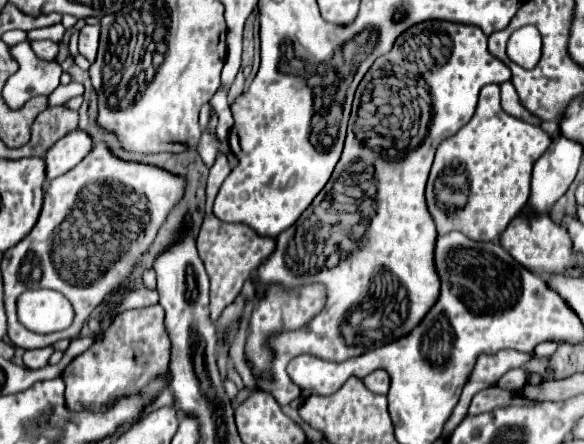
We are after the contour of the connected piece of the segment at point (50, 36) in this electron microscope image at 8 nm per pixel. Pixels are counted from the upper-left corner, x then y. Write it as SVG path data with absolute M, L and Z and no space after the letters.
M52 24L48 28L28 32L28 40L54 40L54 42L60 42L62 34L64 34L64 26L62 24Z

